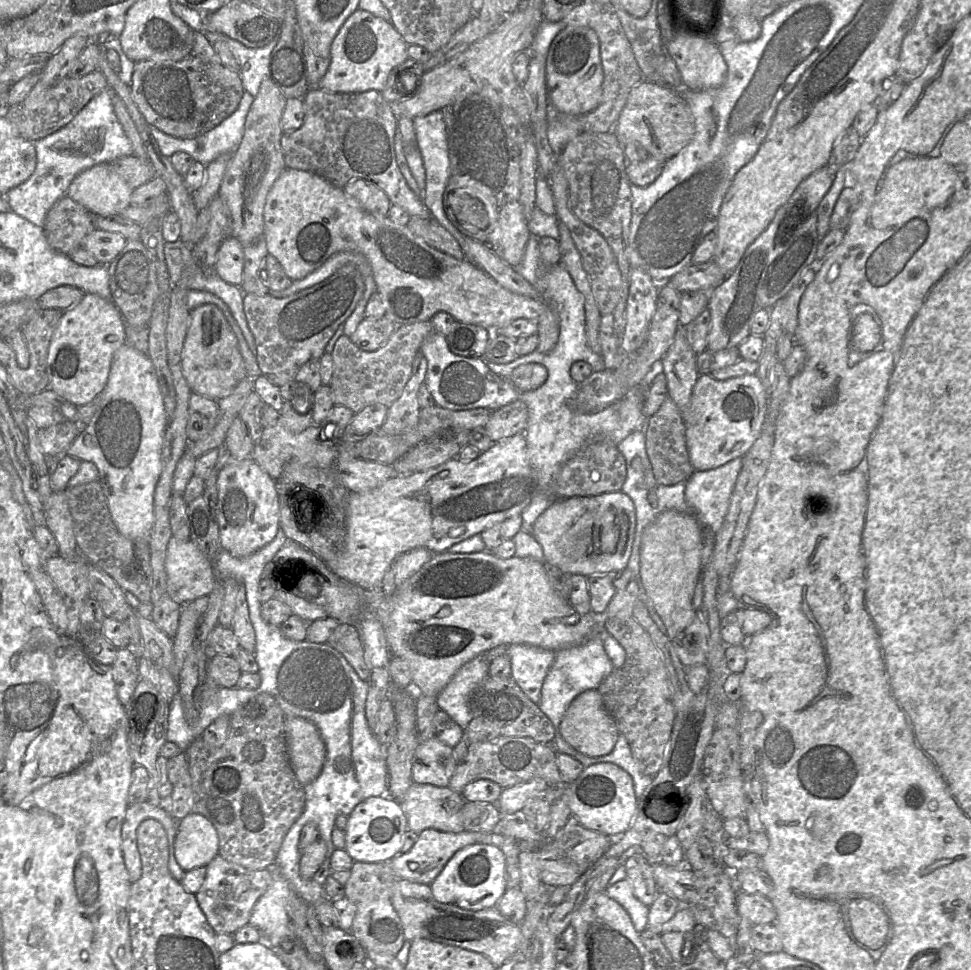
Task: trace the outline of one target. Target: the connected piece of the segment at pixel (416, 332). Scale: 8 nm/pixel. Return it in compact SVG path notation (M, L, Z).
M430 320L402 325L382 347L371 352L361 350L348 336L341 335L331 353L333 358L333 373L329 385L333 392L334 404L345 406L355 414L372 404L383 404L389 407L402 394L406 383L411 377L414 358L420 351L423 341L433 331L434 328Z

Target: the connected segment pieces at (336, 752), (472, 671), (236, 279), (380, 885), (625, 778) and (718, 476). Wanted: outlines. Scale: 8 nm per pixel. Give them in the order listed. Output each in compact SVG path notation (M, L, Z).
M280 528L272 542L247 557L233 557L228 551L221 550L213 560L216 579L223 582L232 578L245 587L249 616L255 631L254 656L259 667L261 684L254 690L238 687L216 688L210 704L197 704L198 717L193 722L186 719L181 696L177 693L169 704L166 741L176 744L184 753L191 742L200 737L204 729L216 718L232 715L240 705L260 693L271 694L285 717L302 717L311 721L324 741L325 762L319 776L304 786L304 812L287 832L276 856L275 865L288 882L297 882L297 866L300 866L301 856L300 833L305 824L313 822L319 831L319 837L327 846L325 859L312 878L323 885L330 875L330 859L335 850L332 831L336 817L350 815L357 804L369 797L388 796L385 747L371 731L365 716L368 682L358 676L345 657L327 642L290 640L282 634L280 627L265 622L261 616L263 603L259 597L258 586L262 580L262 572L287 540Z
M482 653L465 663L437 696L438 709L446 712L464 731L473 719L468 697L488 676L491 662Z
M235 237L226 238L217 253L214 270L225 282L240 286L243 279L244 248Z
M354 862L349 870L351 874L344 884L345 896L356 907L350 931L365 950L397 954L405 938L402 923L391 901L392 887L398 879L391 862Z
M598 763L583 769L571 784L568 784L566 802L579 823L592 831L610 838L618 838L631 826L636 814L636 796L631 776L613 763Z
M743 457L735 458L726 464L715 469L705 471L694 471L687 480L685 488L686 503L698 513L699 520L702 520L716 534L727 514L731 495L742 467Z

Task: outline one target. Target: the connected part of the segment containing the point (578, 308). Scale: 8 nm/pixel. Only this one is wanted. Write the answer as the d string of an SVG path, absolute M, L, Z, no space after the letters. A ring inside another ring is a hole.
M530 235L524 256L514 268L539 290L541 299L558 313L560 319L558 342L550 352L541 353L535 350L505 364L482 358L494 373L507 378L509 381L513 370L522 364L538 363L545 366L548 372L547 380L539 388L520 392L520 399L525 403L528 410L528 421L525 430L527 456L531 467L538 474L536 492L521 514L522 529L532 535L536 519L558 499L553 494L553 482L562 466L591 437L607 435L618 445L632 432L643 430L647 417L642 412L642 402L650 385L649 377L638 387L632 387L622 399L595 413L575 412L569 407L568 401L576 396L579 385L570 375L571 365L575 361L582 360L590 364L593 372L603 371L606 367L602 355L592 351L588 345L585 331L583 295L577 289L568 270L561 263L548 269L543 269L539 251L539 238L535 235Z

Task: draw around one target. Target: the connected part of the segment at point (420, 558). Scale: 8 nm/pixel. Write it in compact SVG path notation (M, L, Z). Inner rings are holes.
M416 547L399 555L386 572L381 587L387 598L391 598L397 588L414 575L433 556L426 547Z

